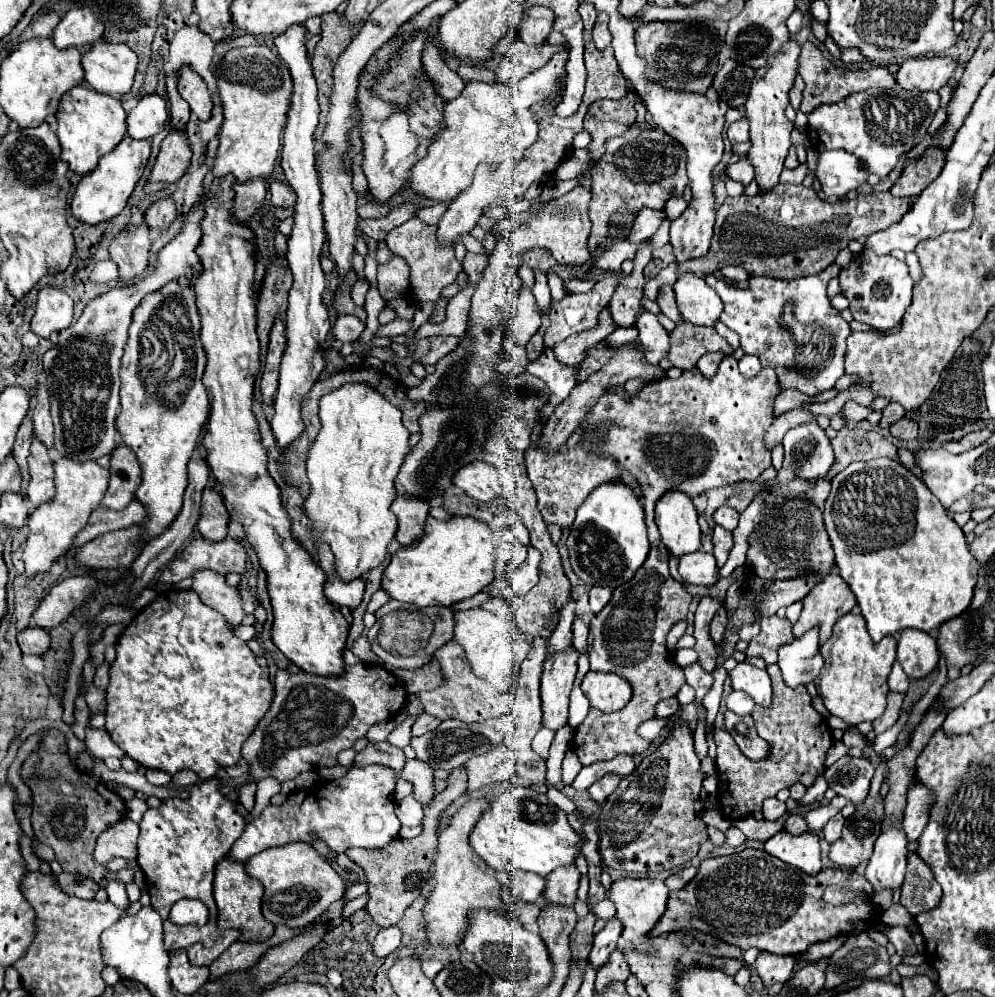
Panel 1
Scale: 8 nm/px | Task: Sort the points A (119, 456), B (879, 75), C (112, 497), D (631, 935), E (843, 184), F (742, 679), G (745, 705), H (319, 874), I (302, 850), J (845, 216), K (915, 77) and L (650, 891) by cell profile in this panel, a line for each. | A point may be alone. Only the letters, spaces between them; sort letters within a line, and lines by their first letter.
A C
B
D L
E
F
G
H I
J
K

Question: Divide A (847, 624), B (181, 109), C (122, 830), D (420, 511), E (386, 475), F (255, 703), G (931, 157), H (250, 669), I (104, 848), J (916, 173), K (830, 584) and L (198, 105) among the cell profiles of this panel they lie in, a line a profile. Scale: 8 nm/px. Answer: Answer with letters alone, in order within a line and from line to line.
A
B
C I
D
E
F H
G J
K
L

